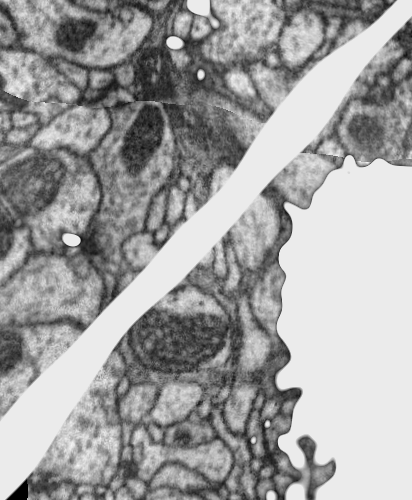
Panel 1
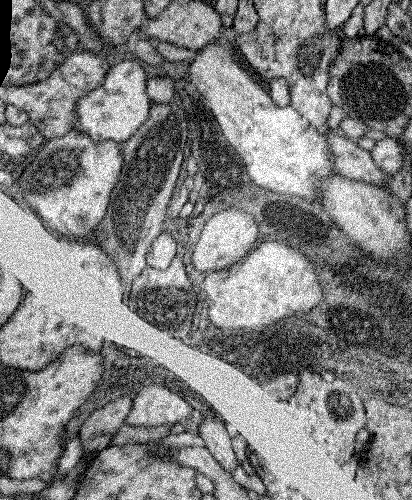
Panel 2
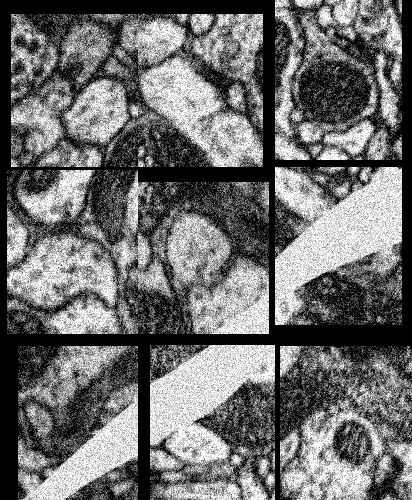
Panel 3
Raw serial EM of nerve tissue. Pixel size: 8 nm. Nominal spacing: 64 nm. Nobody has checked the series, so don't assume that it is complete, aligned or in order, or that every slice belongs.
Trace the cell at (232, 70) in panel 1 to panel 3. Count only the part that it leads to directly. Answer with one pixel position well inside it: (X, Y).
(236, 96)

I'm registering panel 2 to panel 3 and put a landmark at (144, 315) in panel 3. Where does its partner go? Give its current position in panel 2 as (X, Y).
(157, 308)

